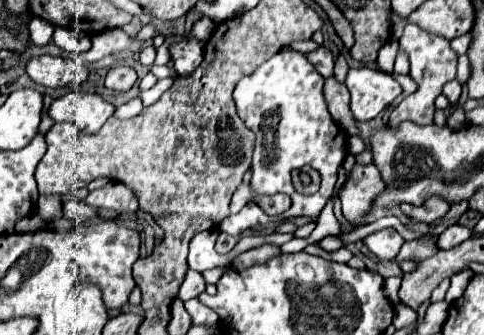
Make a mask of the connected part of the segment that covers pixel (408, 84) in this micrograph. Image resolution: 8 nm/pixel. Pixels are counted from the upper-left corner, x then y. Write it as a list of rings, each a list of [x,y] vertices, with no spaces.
[[[394,73],[394,79],[402,85],[402,89],[404,89],[404,91],[402,91],[402,95],[400,95],[396,101],[391,103],[392,107],[394,107],[394,105],[398,105],[404,97],[408,97],[408,95],[414,93],[418,87],[416,82],[413,79],[410,79],[408,75],[396,75],[396,73]]]

